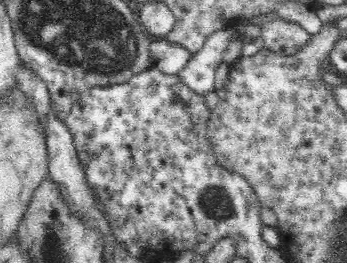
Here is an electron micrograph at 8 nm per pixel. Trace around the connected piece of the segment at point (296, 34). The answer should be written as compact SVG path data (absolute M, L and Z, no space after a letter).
M279 18L263 24L264 45L280 55L301 51L310 42L312 36L299 21Z

